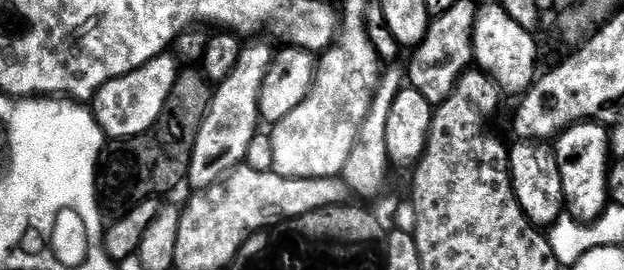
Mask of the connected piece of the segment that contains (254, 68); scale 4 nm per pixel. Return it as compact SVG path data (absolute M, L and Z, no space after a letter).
M251 41L244 46L237 69L233 69L226 81L214 88L211 106L207 109L197 133L194 153L191 154L189 183L192 183L192 188L212 187L214 183L227 178L246 160L250 142L261 131L260 100L269 83L267 74L275 63L275 51L267 43L255 42L259 41Z

